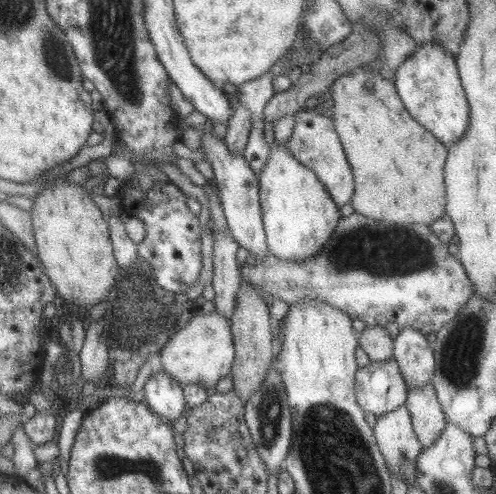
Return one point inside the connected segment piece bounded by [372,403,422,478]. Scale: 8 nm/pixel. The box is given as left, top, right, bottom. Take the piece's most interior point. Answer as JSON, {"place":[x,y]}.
{"place":[393,432]}

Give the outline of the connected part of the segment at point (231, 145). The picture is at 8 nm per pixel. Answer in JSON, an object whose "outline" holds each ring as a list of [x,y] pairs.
{"outline":[[[233,101],[233,113],[227,119],[227,130],[223,137],[223,143],[229,153],[242,155],[247,142],[249,130],[251,130],[251,115],[249,110],[241,103]]]}

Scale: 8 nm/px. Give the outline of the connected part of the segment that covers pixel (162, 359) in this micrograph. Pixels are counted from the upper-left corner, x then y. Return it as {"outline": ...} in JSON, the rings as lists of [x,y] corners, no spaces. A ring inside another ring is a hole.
{"outline":[[[217,312],[193,316],[165,342],[157,355],[160,370],[169,374],[179,385],[197,384],[205,389],[215,386],[231,371],[234,358],[234,346],[230,331],[230,320]]]}

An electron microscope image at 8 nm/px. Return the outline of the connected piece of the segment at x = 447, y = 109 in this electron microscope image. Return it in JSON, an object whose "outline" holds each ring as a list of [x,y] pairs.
{"outline":[[[425,42],[396,68],[394,77],[397,96],[417,123],[446,147],[461,138],[469,124],[469,106],[453,55],[439,44]]]}

